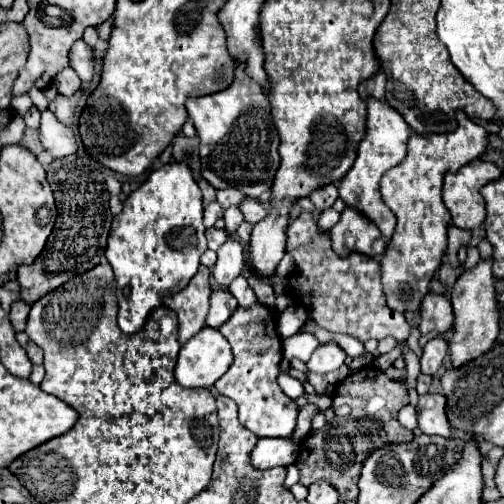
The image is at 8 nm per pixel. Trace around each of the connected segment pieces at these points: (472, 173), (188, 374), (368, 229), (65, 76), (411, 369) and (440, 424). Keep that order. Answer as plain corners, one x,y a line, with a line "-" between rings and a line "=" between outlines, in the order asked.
474,160
462,166
456,174
444,178
442,198
452,214
452,224
462,230
480,228
486,220
486,202
480,188
502,176
502,170
484,160
=
202,328
186,342
176,362
176,382
184,388
210,388
230,368
232,350
216,328
=
344,208
338,224
330,230
330,240
332,250
342,258
352,252
378,258
386,250
386,238
380,230
354,208
=
66,68
66,70
62,70
62,72
54,78
54,86
58,88
60,94
72,96
72,94
76,94
76,92
80,90
82,82
80,82
78,74
76,74
72,68
=
408,351
404,353
403,357
406,362
406,370
408,373
408,377
407,377
408,383
413,389
415,389
417,377
420,374
419,358
412,351
=
424,394
420,396
420,402
416,406
418,424
424,434
444,436
448,438
452,434
450,422
446,418
446,398
440,394

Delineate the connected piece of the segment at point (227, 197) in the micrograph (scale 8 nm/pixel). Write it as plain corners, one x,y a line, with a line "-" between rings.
216,190
216,200
220,202
220,206
230,208
230,206
238,206
244,200
244,194
240,190

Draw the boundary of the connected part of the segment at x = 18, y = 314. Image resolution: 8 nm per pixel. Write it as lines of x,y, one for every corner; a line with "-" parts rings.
18,300
18,302
12,304
12,310
10,310
10,322
12,322
14,330
24,330
24,328
26,328
28,312
30,312
30,304
26,304
24,300

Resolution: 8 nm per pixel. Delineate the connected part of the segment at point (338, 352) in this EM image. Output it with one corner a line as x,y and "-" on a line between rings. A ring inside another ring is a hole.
328,342
328,344
320,344
310,360
308,360
308,370
316,372
316,374
326,374
326,372
334,372
338,370
346,360
346,352
336,344
336,342

